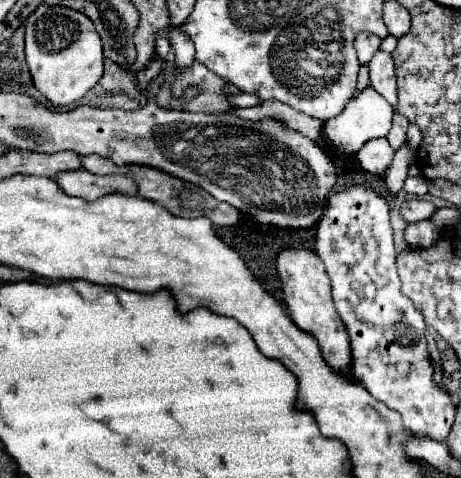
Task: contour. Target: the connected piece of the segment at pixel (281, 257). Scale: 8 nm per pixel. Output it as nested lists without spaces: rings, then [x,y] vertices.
[[[287,247],[287,249],[281,249],[281,253],[277,253],[275,267],[277,267],[277,275],[281,281],[281,289],[283,289],[283,299],[287,303],[287,309],[289,309],[293,321],[297,323],[297,327],[301,327],[303,331],[309,331],[317,337],[323,357],[333,369],[351,373],[349,371],[349,365],[351,365],[349,337],[343,327],[343,321],[337,317],[337,311],[333,307],[329,277],[325,273],[319,257],[307,249],[289,249]]]

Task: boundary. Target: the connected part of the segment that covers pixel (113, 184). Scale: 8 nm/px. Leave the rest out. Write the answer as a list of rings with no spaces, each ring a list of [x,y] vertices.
[[[75,169],[75,171],[63,171],[59,173],[59,177],[55,179],[59,183],[59,187],[67,193],[67,195],[75,195],[75,197],[83,197],[87,201],[95,201],[107,193],[119,191],[119,193],[131,193],[135,195],[135,183],[129,177],[123,175],[93,175],[85,169]]]

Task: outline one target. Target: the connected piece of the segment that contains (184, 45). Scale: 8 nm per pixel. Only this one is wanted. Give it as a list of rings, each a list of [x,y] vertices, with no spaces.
[[[169,27],[169,43],[175,51],[175,73],[183,73],[183,69],[189,69],[195,59],[193,41],[183,33],[181,27]]]

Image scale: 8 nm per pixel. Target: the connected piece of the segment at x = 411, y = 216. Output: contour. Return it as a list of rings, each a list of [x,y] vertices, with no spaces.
[[[405,199],[405,203],[401,205],[401,217],[405,221],[423,221],[423,219],[429,219],[433,215],[437,207],[429,201],[423,201],[423,199]]]

